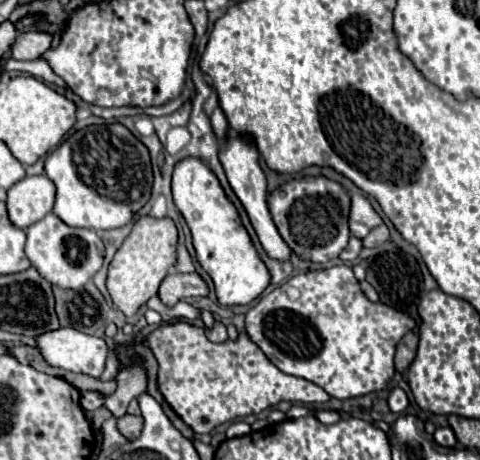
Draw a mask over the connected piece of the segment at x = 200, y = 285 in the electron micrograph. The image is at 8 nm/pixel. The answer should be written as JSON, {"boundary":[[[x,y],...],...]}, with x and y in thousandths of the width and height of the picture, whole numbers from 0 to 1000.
{"boundary":[[[354,593],[333,620],[333,650],[342,663],[358,667],[367,654],[388,646],[433,646],[433,620],[413,593],[379,598]]]}

